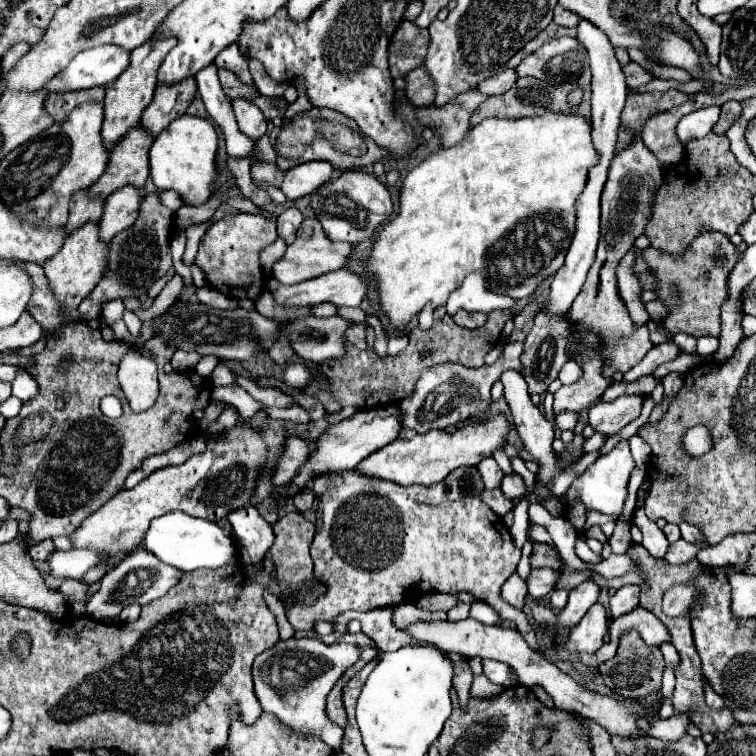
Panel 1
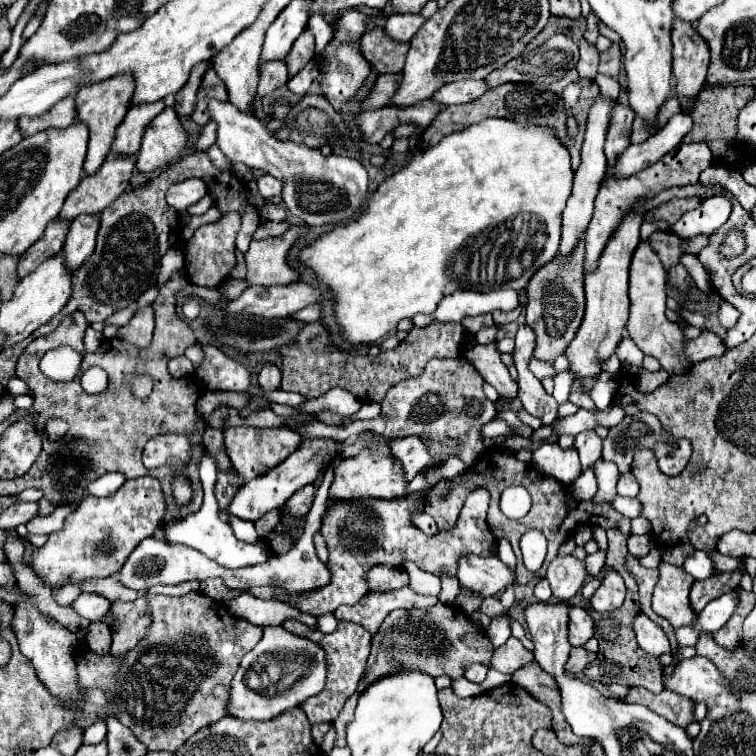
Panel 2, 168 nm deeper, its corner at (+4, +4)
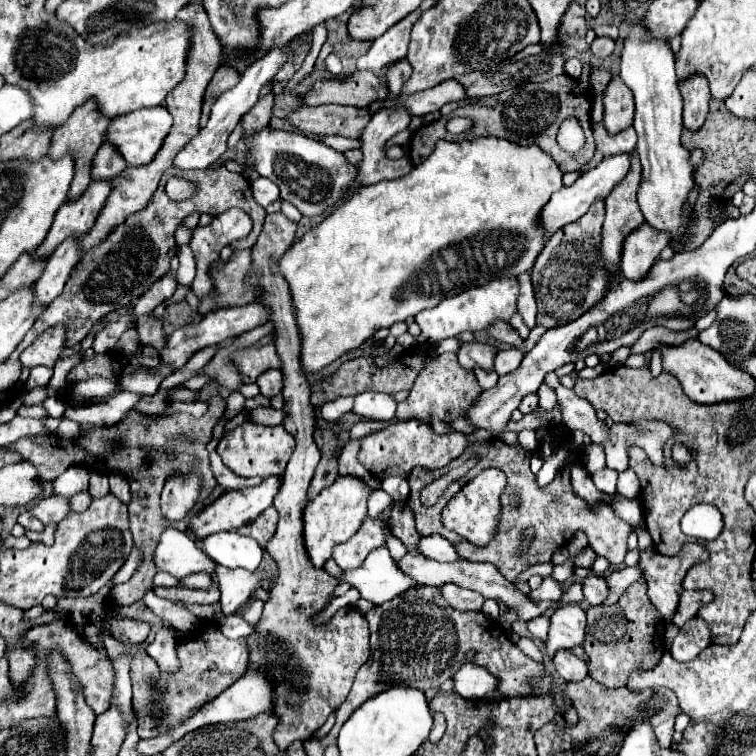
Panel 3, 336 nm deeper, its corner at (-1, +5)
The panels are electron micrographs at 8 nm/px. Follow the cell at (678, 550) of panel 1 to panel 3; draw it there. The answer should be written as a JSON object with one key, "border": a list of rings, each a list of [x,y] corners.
{"border":[[[630,566],[630,568],[620,568],[620,570],[614,570],[610,576],[608,576],[608,586],[612,588],[612,594],[608,596],[606,604],[614,604],[620,594],[636,580],[642,580],[644,578],[644,570],[640,566]]]}

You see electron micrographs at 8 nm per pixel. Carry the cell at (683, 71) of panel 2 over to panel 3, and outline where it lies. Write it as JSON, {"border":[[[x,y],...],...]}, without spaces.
{"border":[[[692,74],[682,80],[680,92],[684,98],[684,128],[698,130],[708,116],[708,102],[712,100],[706,76]]]}

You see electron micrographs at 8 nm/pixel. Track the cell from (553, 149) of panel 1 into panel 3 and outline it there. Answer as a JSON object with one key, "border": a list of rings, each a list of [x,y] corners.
{"border":[[[480,136],[474,140],[462,140],[462,142],[446,142],[440,140],[434,148],[434,152],[414,166],[410,174],[396,178],[396,180],[384,180],[372,186],[360,188],[348,202],[344,202],[340,208],[336,208],[328,218],[324,218],[318,226],[308,230],[302,240],[298,240],[292,248],[286,250],[280,264],[274,266],[274,270],[282,272],[284,278],[290,284],[290,292],[294,298],[294,306],[298,310],[298,328],[302,334],[302,352],[300,362],[304,372],[318,372],[320,368],[328,366],[336,358],[340,358],[344,352],[354,350],[362,346],[370,336],[374,336],[380,328],[390,328],[396,322],[404,322],[408,316],[416,316],[424,308],[436,306],[446,296],[454,296],[462,290],[484,286],[496,278],[504,276],[520,276],[524,272],[530,272],[538,254],[546,246],[546,230],[540,222],[540,212],[548,204],[550,196],[562,188],[562,170],[554,162],[554,158],[548,152],[542,152],[540,146],[520,146],[504,138],[496,136]]]}

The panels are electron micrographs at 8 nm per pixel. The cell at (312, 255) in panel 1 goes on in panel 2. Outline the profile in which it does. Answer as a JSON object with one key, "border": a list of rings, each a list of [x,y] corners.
{"border":[[[293,225],[283,237],[251,241],[245,253],[247,285],[249,287],[253,285],[271,287],[271,285],[289,285],[297,281],[297,273],[287,265],[287,251],[303,231],[305,227]]]}

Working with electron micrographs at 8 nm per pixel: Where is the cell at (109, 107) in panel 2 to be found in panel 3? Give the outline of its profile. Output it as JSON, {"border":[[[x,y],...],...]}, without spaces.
{"border":[[[86,100],[82,106],[78,106],[72,116],[60,126],[54,130],[54,136],[52,136],[52,148],[48,152],[50,158],[60,158],[64,156],[66,152],[72,152],[76,156],[76,174],[74,174],[74,180],[70,184],[70,192],[68,192],[68,198],[78,198],[84,188],[92,182],[92,162],[94,162],[94,154],[98,152],[98,148],[102,146],[104,142],[104,136],[108,134],[108,128],[112,124],[112,118],[104,116],[100,110],[98,110],[98,104],[94,100]]]}

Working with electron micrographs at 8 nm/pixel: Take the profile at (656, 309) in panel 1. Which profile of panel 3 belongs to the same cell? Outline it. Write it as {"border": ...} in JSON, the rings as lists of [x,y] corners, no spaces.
{"border":[[[654,326],[654,328],[648,328],[630,346],[630,350],[632,350],[632,354],[640,354],[640,352],[646,352],[646,350],[654,350],[654,346],[660,344],[660,342],[674,346],[674,344],[682,344],[688,338],[696,338],[696,336],[698,336],[698,330],[694,326],[688,328],[688,330],[684,330],[684,332],[672,332],[672,330],[664,328],[664,326]]]}

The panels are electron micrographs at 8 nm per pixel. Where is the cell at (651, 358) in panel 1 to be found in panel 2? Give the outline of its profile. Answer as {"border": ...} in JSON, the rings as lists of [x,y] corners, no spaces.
{"border":[[[703,331],[697,339],[685,343],[685,353],[691,359],[691,363],[699,363],[705,359],[723,357],[725,345],[723,345],[721,337],[715,335],[713,331]]]}

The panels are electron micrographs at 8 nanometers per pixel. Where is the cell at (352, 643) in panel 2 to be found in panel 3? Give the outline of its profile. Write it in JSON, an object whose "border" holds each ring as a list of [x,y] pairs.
{"border":[[[282,212],[268,214],[264,220],[264,228],[252,246],[252,284],[264,288],[260,302],[268,304],[272,310],[270,320],[276,324],[276,350],[282,358],[284,372],[284,428],[296,438],[296,450],[288,462],[284,472],[282,492],[278,492],[278,500],[274,506],[280,514],[278,530],[274,538],[268,542],[266,552],[278,562],[280,576],[270,590],[270,600],[264,606],[262,620],[256,626],[256,634],[248,636],[250,644],[250,666],[266,668],[272,680],[278,684],[278,696],[274,700],[274,714],[280,718],[280,724],[274,732],[274,740],[280,748],[286,748],[294,740],[308,740],[326,718],[340,708],[346,700],[356,672],[362,664],[366,664],[370,656],[368,646],[368,624],[366,618],[354,608],[346,606],[338,610],[332,620],[324,626],[314,626],[310,616],[320,612],[334,590],[334,576],[326,574],[326,570],[316,568],[310,562],[304,544],[304,508],[308,504],[308,486],[314,476],[314,470],[320,462],[320,448],[314,440],[316,430],[316,408],[310,404],[310,384],[300,366],[300,336],[298,326],[292,316],[292,300],[286,280],[280,272],[272,272],[272,266],[280,262],[286,248],[292,246],[296,234],[296,224],[290,222]]]}

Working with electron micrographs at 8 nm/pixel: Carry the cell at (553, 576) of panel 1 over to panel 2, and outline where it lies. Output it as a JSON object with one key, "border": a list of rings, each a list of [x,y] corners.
{"border":[[[465,555],[457,561],[457,579],[461,587],[477,591],[487,599],[501,593],[507,583],[515,583],[515,573],[511,573],[497,557]]]}

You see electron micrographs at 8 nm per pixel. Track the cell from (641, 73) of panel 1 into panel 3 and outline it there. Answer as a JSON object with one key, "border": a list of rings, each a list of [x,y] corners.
{"border":[[[596,38],[592,42],[592,54],[598,58],[598,60],[606,60],[608,56],[612,56],[614,48],[616,48],[616,42],[610,40],[610,38]]]}

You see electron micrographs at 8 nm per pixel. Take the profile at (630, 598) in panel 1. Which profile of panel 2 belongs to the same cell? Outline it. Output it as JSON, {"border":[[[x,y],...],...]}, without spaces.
{"border":[[[607,571],[601,579],[599,589],[589,599],[589,603],[595,611],[605,613],[605,611],[619,609],[623,605],[623,599],[625,599],[625,585],[623,585],[619,573]]]}

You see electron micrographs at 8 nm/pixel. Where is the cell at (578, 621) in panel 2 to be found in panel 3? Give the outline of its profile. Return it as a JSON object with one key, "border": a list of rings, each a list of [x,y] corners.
{"border":[[[578,604],[560,606],[552,614],[550,636],[546,640],[548,656],[554,656],[562,648],[582,646],[586,640],[586,612]]]}

